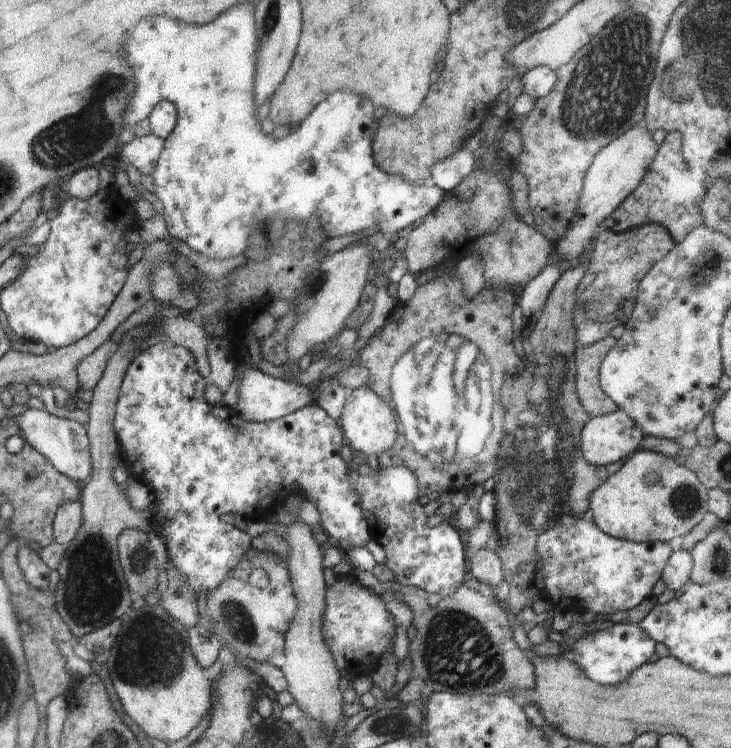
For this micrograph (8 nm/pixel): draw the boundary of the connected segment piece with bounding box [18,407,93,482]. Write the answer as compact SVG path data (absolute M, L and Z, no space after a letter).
M29 407L18 420L25 434L24 440L34 444L44 456L52 460L52 464L55 464L60 472L75 482L90 478L93 466L86 425L50 414L46 409Z

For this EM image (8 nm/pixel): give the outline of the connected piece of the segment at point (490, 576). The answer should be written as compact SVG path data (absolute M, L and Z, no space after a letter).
M488 547L482 548L477 554L471 557L471 577L486 584L488 588L496 590L498 584L504 580L504 566L497 552L491 551Z

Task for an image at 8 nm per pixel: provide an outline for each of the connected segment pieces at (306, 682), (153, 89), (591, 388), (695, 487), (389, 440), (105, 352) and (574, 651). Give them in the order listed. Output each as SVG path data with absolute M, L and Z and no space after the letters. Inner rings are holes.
M300 518L293 524L288 525L287 529L288 534L285 539L289 544L288 569L300 608L289 628L288 634L285 636L284 665L280 669L287 680L287 690L294 697L295 703L307 714L305 719L292 722L294 728L298 728L298 732L300 732L308 724L308 718L313 718L314 722L324 722L326 726L336 726L340 722L340 718L342 718L342 702L344 700L342 700L340 688L338 688L340 676L338 676L339 668L336 664L336 658L325 641L324 606L326 606L326 600L324 600L324 594L326 594L326 584L324 584L324 576L322 576L322 570L324 570L322 568L322 552L318 550L318 544L316 544L310 528L304 526Z
M246 1L238 4L236 8L230 8L230 12L226 12L226 16L218 16L218 20L214 20L214 24L206 24L206 26L188 26L184 22L178 22L178 20L172 20L166 16L158 16L152 20L144 20L142 24L138 24L138 28L132 28L124 36L124 58L134 72L133 77L136 85L125 112L126 127L148 119L153 108L162 101L169 100L177 107L177 126L174 127L172 134L166 140L165 150L161 152L157 162L157 170L151 174L154 178L154 192L164 204L163 215L169 234L182 240L182 242L186 242L192 250L200 252L208 258L223 259L240 253L247 253L248 236L257 236L261 232L265 232L270 222L276 217L284 220L285 224L293 222L294 219L302 219L304 223L316 219L327 232L327 238L342 236L343 234L356 234L356 232L378 224L380 229L377 232L388 234L393 240L397 232L434 212L442 202L445 191L431 183L426 185L410 184L404 177L386 174L385 169L376 163L376 158L372 154L373 148L370 148L370 144L373 144L372 134L374 134L374 106L368 98L362 98L362 108L360 108L360 96L350 94L350 92L336 92L336 94L328 96L322 104L317 104L312 114L297 128L292 129L288 136L286 135L282 140L274 140L260 130L260 124L256 122L255 86L259 38L255 12L256 6Z
M606 336L598 344L582 345L576 352L576 389L585 411L590 417L617 411L617 404L608 396L599 381L599 368L604 357L617 344L613 336Z
M638 449L624 460L618 472L609 475L593 492L590 508L590 516L597 527L614 538L635 543L668 543L676 536L688 534L704 518L704 514L709 511L709 490L701 483L697 473L692 472L688 466L676 464L673 457ZM650 474L658 474L658 480L654 484L646 482L646 476Z
M368 386L360 387L349 391L345 405L340 418L340 424L345 429L346 440L355 454L364 458L367 456L380 456L393 444L397 442L396 436L396 418L390 410L390 405L386 404L372 389Z
M110 338L77 366L77 377L81 390L92 391L98 384L110 355L116 350L116 347L117 345L112 343Z
M616 623L607 629L596 630L571 644L571 649L564 654L572 659L586 676L598 684L614 687L628 679L630 674L655 654L654 639L648 640L648 633L638 623Z

